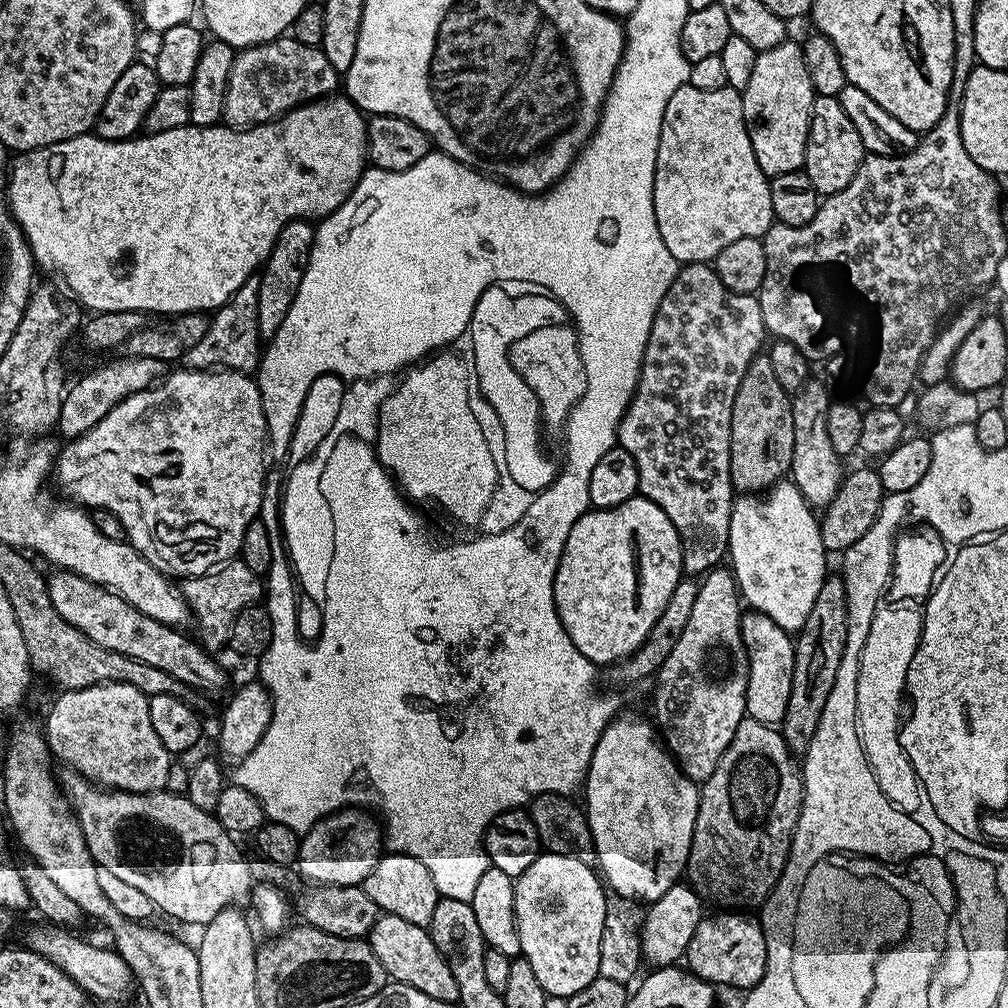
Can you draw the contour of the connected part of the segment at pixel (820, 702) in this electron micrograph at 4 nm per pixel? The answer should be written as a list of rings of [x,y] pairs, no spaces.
[[[825,575],[822,590],[814,602],[814,610],[795,637],[794,682],[790,686],[790,702],[786,702],[786,714],[782,731],[788,749],[794,754],[807,752],[814,730],[822,718],[826,697],[834,687],[838,666],[842,663],[842,650],[846,650],[846,586],[843,575]]]

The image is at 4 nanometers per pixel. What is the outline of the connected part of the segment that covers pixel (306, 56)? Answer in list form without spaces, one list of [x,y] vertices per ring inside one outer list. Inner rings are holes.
[[[288,34],[252,48],[241,48],[234,58],[234,66],[230,66],[223,123],[229,128],[267,124],[302,104],[333,95],[341,80],[341,73],[330,66],[321,48],[306,46]]]

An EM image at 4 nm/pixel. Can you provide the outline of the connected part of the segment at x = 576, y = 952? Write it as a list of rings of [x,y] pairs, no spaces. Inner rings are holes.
[[[544,852],[534,862],[530,862],[530,867],[521,876],[515,877],[514,914],[520,950],[530,962],[538,982],[542,982],[542,990],[549,997],[567,998],[578,994],[578,990],[586,990],[586,986],[590,986],[590,982],[594,982],[600,975],[598,954],[602,946],[604,923],[610,915],[604,892],[606,893],[605,885],[594,871],[593,865],[566,854]]]

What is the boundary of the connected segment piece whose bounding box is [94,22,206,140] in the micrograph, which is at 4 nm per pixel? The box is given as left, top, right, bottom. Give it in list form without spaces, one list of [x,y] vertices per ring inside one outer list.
[[[189,22],[170,26],[159,37],[160,53],[156,56],[156,72],[161,80],[156,77],[156,72],[148,64],[133,62],[129,68],[122,70],[122,78],[114,82],[114,90],[110,90],[106,102],[96,119],[95,135],[107,140],[130,140],[144,128],[146,114],[150,114],[150,106],[158,98],[164,84],[191,84],[194,78],[194,68],[198,66],[200,51],[206,43],[205,37],[200,37],[200,32],[195,28],[195,23]]]

